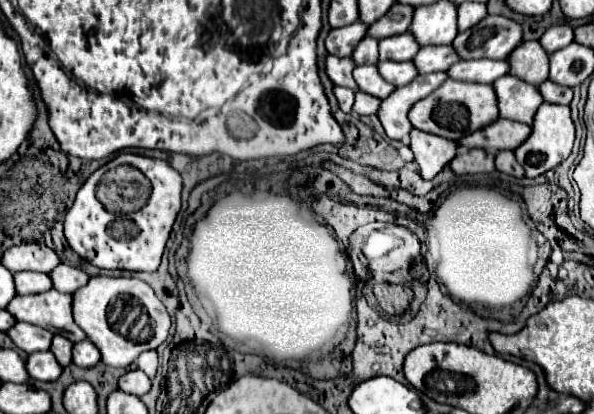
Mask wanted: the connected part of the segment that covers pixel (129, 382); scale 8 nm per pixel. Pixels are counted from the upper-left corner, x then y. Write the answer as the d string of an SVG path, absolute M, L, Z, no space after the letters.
M134 368L134 370L128 370L126 374L122 374L118 378L118 388L122 392L142 396L142 394L146 394L150 390L150 378L142 370Z

